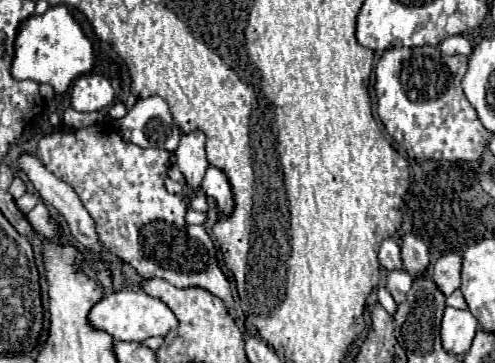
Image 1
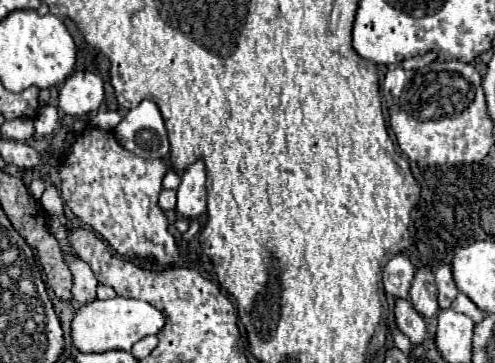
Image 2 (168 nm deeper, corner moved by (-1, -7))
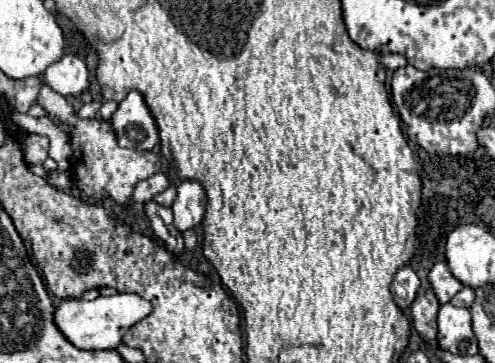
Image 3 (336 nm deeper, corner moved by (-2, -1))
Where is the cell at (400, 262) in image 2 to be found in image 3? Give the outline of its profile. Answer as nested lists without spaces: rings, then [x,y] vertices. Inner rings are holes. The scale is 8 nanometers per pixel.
[[[409,265],[401,267],[395,273],[393,283],[391,283],[391,293],[393,293],[395,303],[401,309],[407,309],[415,301],[417,291],[419,291],[419,277],[417,277],[417,273]]]

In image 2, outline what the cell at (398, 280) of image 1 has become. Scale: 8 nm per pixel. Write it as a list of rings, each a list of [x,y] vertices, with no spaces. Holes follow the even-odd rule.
[[[396,299],[394,319],[396,319],[398,329],[404,335],[408,335],[412,343],[420,343],[422,339],[426,339],[428,331],[426,331],[424,317],[412,307],[412,303],[408,299]]]

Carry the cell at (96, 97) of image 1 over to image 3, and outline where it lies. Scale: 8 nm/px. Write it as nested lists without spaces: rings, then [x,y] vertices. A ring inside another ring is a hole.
[[[63,55],[59,61],[51,63],[43,73],[45,85],[49,85],[53,91],[71,97],[79,95],[89,87],[87,81],[87,67],[77,55]]]

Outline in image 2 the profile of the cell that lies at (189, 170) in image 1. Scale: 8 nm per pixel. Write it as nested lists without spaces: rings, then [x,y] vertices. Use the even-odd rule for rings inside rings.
[[[202,159],[192,163],[178,187],[178,205],[176,211],[184,217],[200,217],[206,213],[206,167]]]

